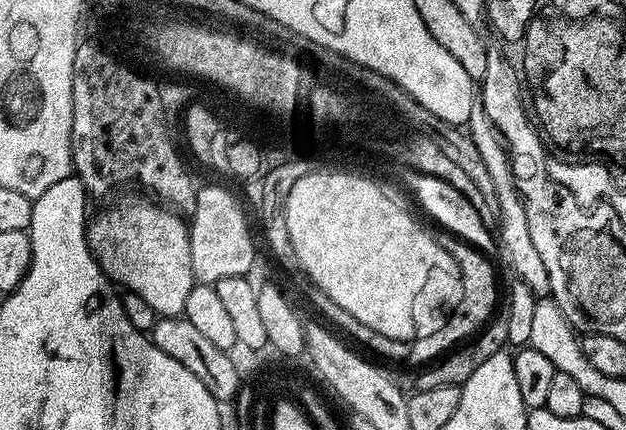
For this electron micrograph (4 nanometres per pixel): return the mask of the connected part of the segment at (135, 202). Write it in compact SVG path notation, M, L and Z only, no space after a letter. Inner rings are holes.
M121 199L103 208L94 219L92 216L88 220L85 240L97 264L114 284L122 283L126 292L143 297L158 316L184 316L187 293L191 293L195 282L190 224L168 211L165 208L168 206L149 199Z

